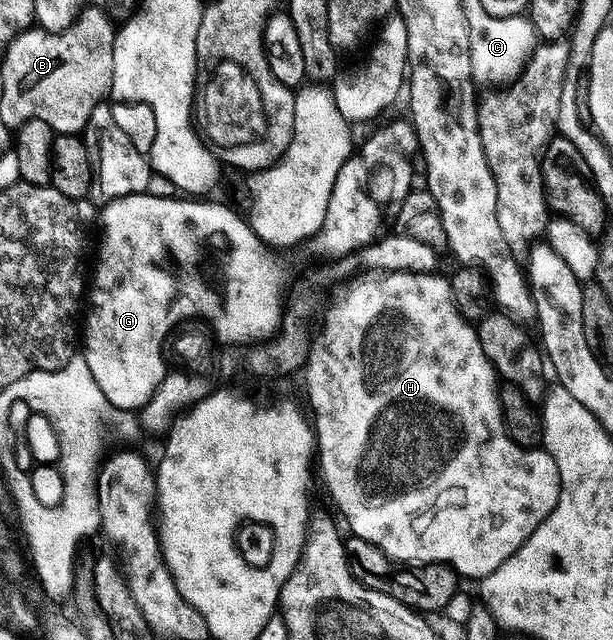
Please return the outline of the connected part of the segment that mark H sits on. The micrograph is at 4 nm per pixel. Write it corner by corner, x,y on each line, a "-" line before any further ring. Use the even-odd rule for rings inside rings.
364,270
362,273
355,275
343,288
345,288
343,296
340,299
333,300
328,305
327,312
323,315
323,335
315,335
310,340
307,362
301,370
303,383
307,386
307,399
311,402
312,412
310,411
310,414
313,416
318,474
319,471
323,474
323,483
327,486
327,491
331,494
332,501
339,506
339,511
343,514
343,519
347,522
348,529
352,531
350,534
354,538
365,541
370,547
375,548
382,558
384,555
385,558
392,559
395,563
408,563
411,569
418,569
430,563
439,563
450,567
456,576
463,578
464,575
467,579
482,581
489,573
493,573
493,569
497,569
509,557
513,557
513,553
517,553
517,549
521,549
523,542
531,536
533,529
537,529
537,525
541,525
541,521
545,521
545,517
549,517
549,513
553,513
553,509
557,505
559,486
561,485
561,477
557,473
557,465
553,461
553,457
549,457
547,451
521,447
519,444
513,442
510,435
507,434
507,425
503,422
503,408
499,405
495,368
491,366
490,361
485,357
485,349
481,349
478,330
460,314
459,306
456,305
455,298
451,295
450,282
446,278
442,279
439,273
419,274
409,271

